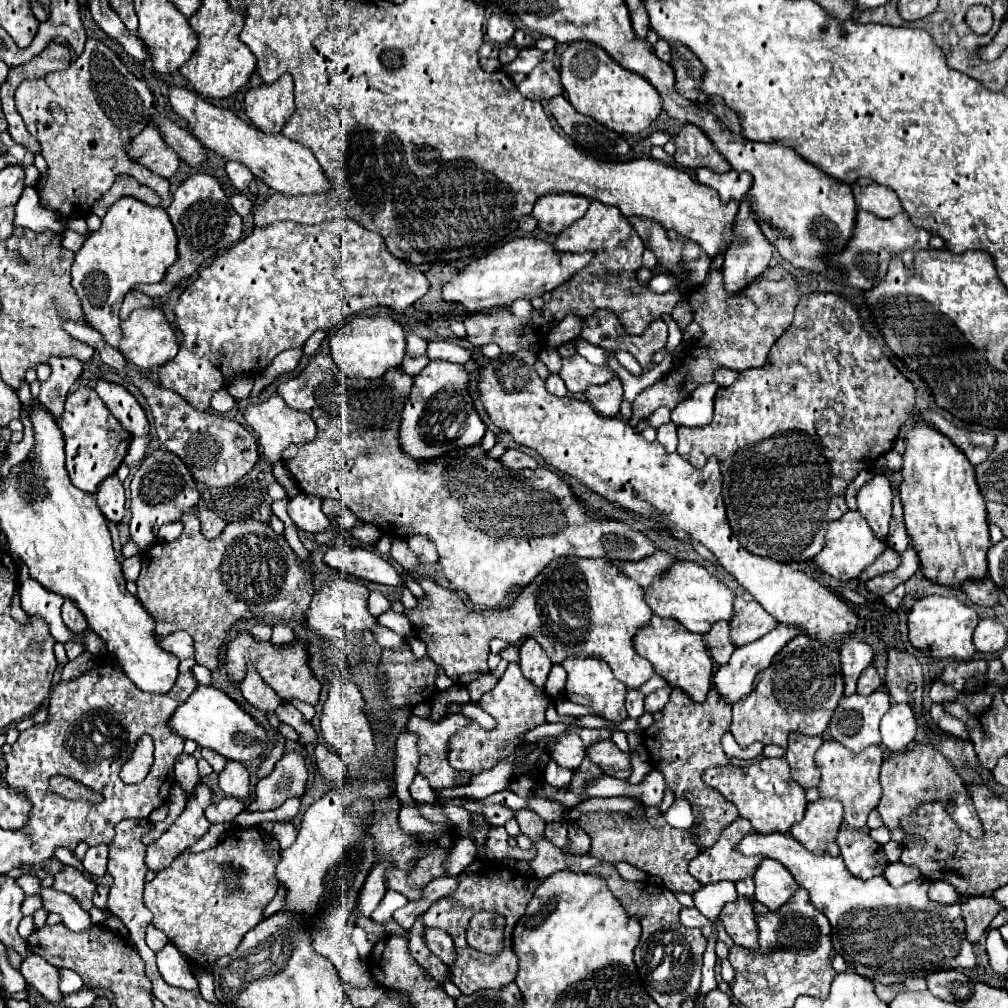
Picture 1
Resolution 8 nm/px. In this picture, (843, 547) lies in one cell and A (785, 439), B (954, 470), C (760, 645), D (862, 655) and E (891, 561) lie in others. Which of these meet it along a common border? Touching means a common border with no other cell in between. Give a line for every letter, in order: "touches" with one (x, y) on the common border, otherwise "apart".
A: touches (827, 530)
B: apart
C: apart
D: apart
E: touches (872, 561)

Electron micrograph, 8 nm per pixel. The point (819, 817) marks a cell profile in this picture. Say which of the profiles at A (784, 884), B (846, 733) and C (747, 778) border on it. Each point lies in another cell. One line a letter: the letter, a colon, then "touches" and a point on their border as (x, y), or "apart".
A: apart
B: apart
C: touches (801, 820)

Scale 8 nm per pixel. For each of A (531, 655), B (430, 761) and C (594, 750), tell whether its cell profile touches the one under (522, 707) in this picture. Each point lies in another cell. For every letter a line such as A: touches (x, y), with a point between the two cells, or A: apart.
A: touches (527, 677)
B: touches (448, 749)
C: apart

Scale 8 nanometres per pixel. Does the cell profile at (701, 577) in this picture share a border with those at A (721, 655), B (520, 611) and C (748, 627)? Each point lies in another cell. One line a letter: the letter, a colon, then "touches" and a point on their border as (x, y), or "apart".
A: touches (716, 623)
B: touches (647, 602)
C: touches (733, 609)

